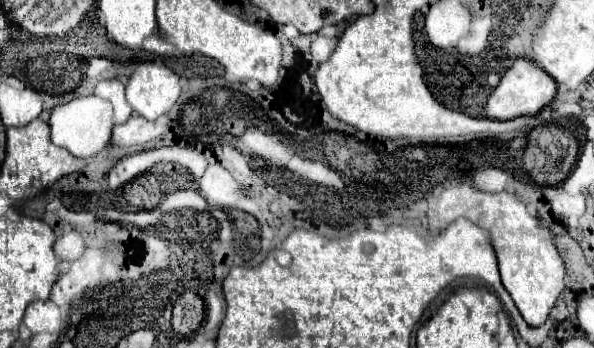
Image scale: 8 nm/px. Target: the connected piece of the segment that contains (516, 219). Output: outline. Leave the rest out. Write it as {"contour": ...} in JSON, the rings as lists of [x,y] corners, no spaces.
{"contour":[[[468,184],[446,186],[436,194],[428,194],[430,210],[430,232],[442,232],[456,218],[468,218],[490,234],[490,244],[496,252],[498,270],[504,288],[512,296],[516,308],[524,316],[530,328],[538,328],[546,322],[550,310],[556,306],[564,284],[564,262],[550,238],[548,224],[536,216],[530,216],[526,204],[520,202],[514,194],[486,194],[478,192]]]}

